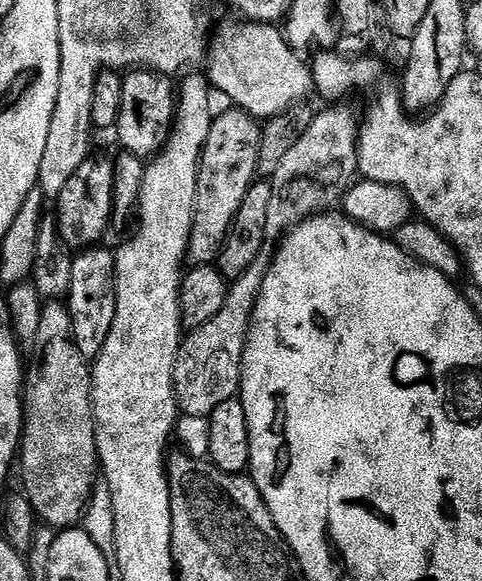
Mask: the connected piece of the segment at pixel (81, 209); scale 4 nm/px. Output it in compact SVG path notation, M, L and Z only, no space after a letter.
M90 157L78 167L55 199L55 205L57 205L55 218L62 241L67 247L79 251L98 242L96 240L101 238L107 229L107 221L113 209L114 193L115 165L113 162Z

